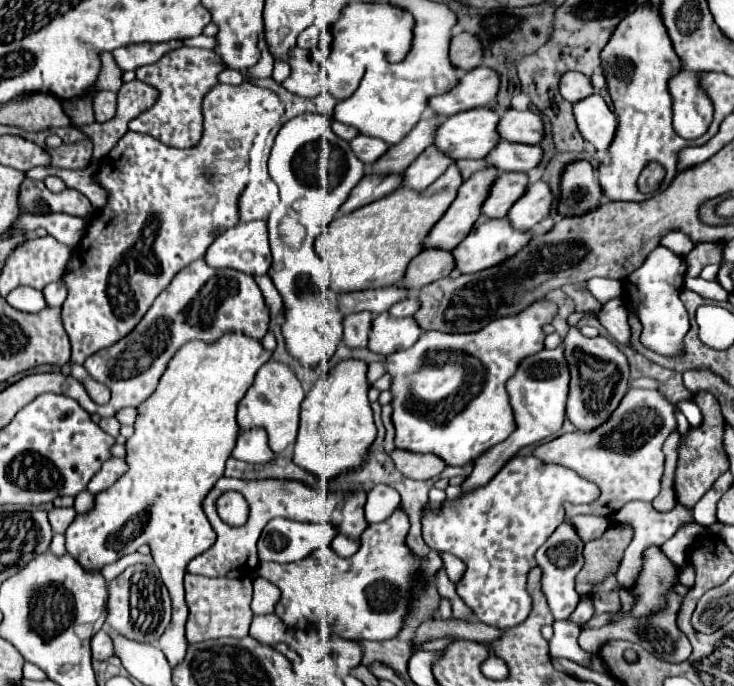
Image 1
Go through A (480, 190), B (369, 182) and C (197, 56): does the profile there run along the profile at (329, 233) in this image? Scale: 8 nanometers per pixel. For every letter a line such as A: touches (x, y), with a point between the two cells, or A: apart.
A: touches (441, 215)
B: touches (369, 203)
C: apart

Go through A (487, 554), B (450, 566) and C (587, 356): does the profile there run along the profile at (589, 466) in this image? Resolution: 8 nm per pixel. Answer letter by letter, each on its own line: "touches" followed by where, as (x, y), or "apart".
A: touches (576, 473)
B: apart
C: touches (607, 417)

